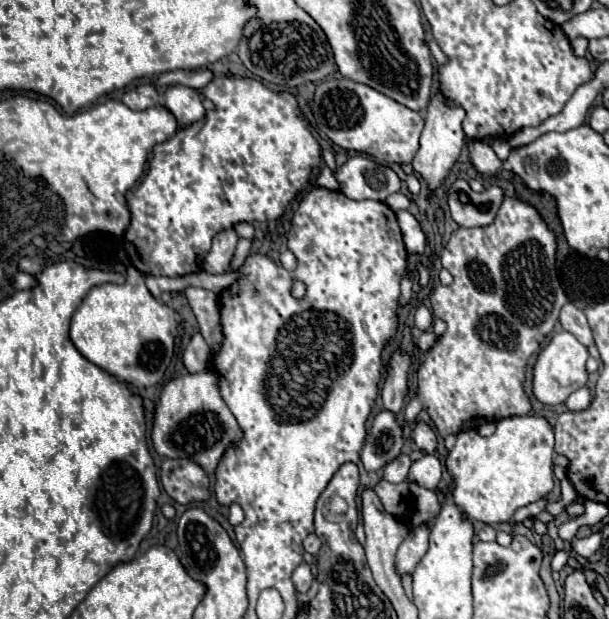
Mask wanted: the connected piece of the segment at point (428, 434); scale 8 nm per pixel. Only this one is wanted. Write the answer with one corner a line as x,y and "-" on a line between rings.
417,423
417,427
413,429
413,441
423,453
435,453
437,451
437,437
431,431
431,427
425,423

